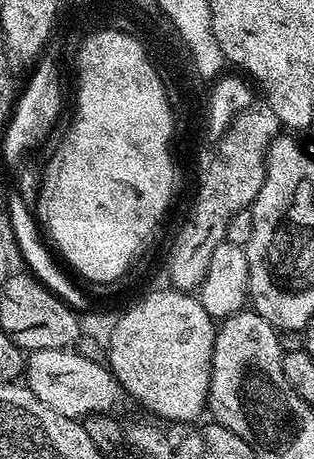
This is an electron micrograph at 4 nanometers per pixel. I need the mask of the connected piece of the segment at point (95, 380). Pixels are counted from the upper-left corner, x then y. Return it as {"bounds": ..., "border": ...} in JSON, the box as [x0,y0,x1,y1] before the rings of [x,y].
{"bounds":[23,347,126,421],"border":[[[56,347],[55,349],[28,352],[23,379],[29,391],[35,393],[35,397],[39,397],[39,401],[43,401],[43,405],[55,409],[55,413],[63,413],[63,417],[71,417],[78,421],[84,420],[87,415],[104,415],[116,412],[118,410],[116,407],[120,405],[121,399],[126,398],[125,391],[106,364],[104,362],[96,363],[95,360],[80,355],[77,349]]]}

